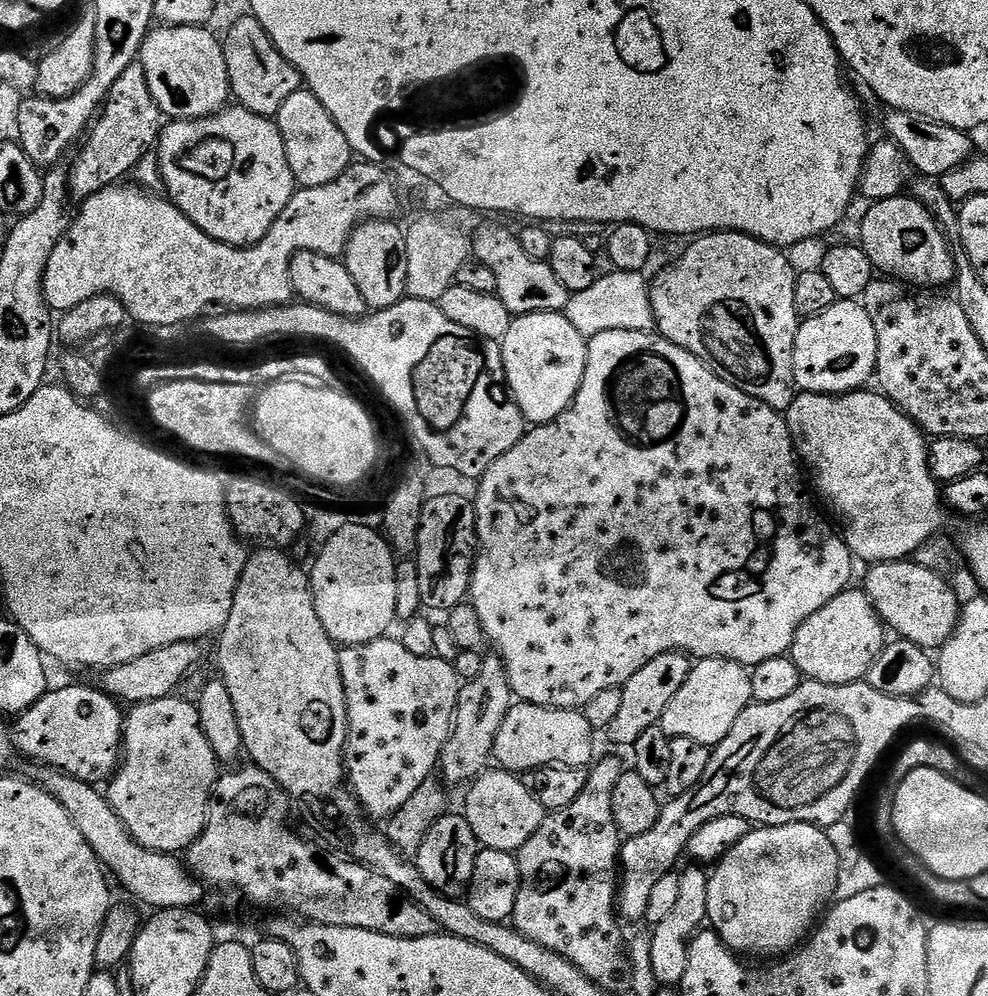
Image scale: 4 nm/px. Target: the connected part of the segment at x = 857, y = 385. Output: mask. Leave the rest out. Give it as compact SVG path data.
M837 299L830 310L801 319L798 338L794 338L794 378L800 392L813 392L823 396L842 396L845 392L858 392L867 380L876 375L878 362L878 334L874 334L874 322L866 314L860 300Z

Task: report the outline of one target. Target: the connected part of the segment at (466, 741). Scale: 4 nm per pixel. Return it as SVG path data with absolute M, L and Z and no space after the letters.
M491 655L484 656L478 678L467 681L458 694L456 716L452 719L452 733L442 750L438 765L439 775L444 775L442 780L445 785L467 785L489 767L498 730L502 730L502 722L506 722L506 714L513 706L514 697L504 661L499 655Z

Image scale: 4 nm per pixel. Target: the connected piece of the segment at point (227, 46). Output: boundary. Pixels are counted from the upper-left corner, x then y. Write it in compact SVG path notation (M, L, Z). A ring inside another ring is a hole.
M243 15L239 22L231 25L227 31L228 37L223 37L222 43L228 63L228 75L232 81L232 96L235 103L259 116L274 118L278 114L278 110L282 110L282 102L286 102L286 98L290 98L290 94L301 91L300 71L280 53L278 46L274 46L270 34L266 34L262 22L258 22L255 16Z

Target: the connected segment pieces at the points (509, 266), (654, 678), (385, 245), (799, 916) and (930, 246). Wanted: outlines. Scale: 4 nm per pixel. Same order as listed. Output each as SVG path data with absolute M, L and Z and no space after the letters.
M492 224L480 233L475 233L472 252L479 263L494 270L494 278L498 278L496 295L500 297L506 310L512 312L513 317L535 312L564 312L567 309L570 293L566 286L558 282L554 270L545 261L530 258L530 254L522 250L519 235L515 231Z
M680 650L662 654L654 658L654 662L646 662L646 666L642 666L642 670L634 674L634 678L624 683L622 707L614 722L610 722L606 729L606 736L616 744L636 745L638 737L645 730L660 723L662 714L666 714L666 706L670 706L670 698L674 698L674 694L682 690L682 682L686 682L686 678L692 673L692 666L693 661Z
M391 219L369 220L356 229L342 257L342 262L350 270L350 278L362 290L364 301L369 309L389 308L405 299L406 286L406 242L405 229L392 224Z
M815 824L753 827L746 838L742 838L738 846L731 848L711 869L706 894L707 923L711 931L720 935L724 945L737 954L749 952L752 956L768 956L764 958L783 957L809 935L826 905L837 895L835 892L840 884L840 872L842 873L840 859L834 846L830 846L830 838L825 829Z
M901 194L894 198L877 200L873 209L866 216L862 227L862 238L859 247L870 258L873 269L888 278L895 278L905 285L915 286L920 290L944 290L956 278L955 258L952 255L950 241L931 215L915 198Z

